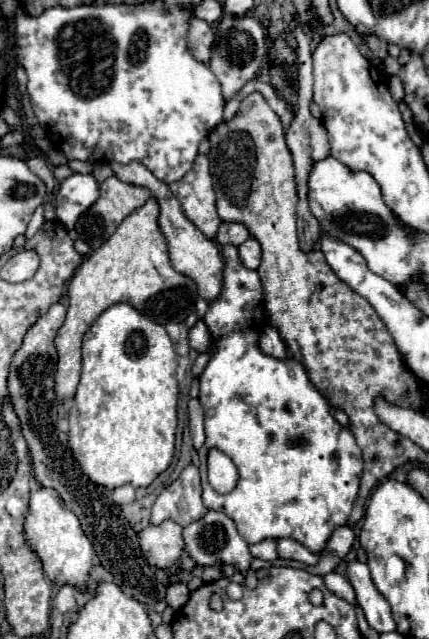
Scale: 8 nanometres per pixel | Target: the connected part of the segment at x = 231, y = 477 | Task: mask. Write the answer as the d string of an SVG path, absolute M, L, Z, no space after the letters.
M213 448L213 452L209 452L207 456L207 476L209 476L209 484L217 494L231 492L237 486L237 478L239 478L233 460L217 448Z

